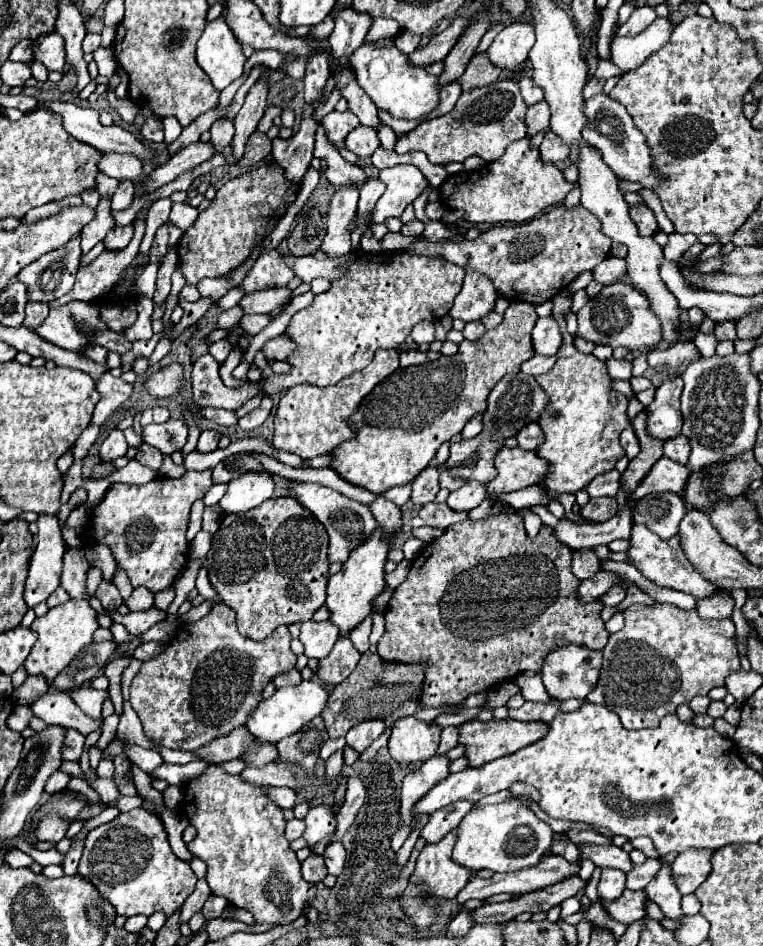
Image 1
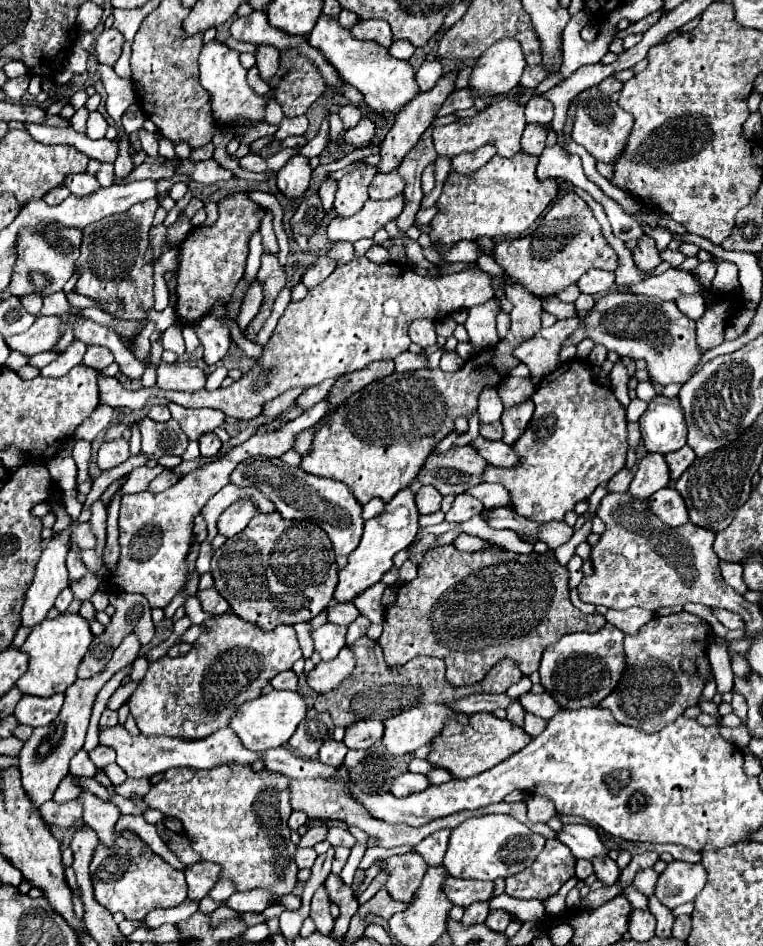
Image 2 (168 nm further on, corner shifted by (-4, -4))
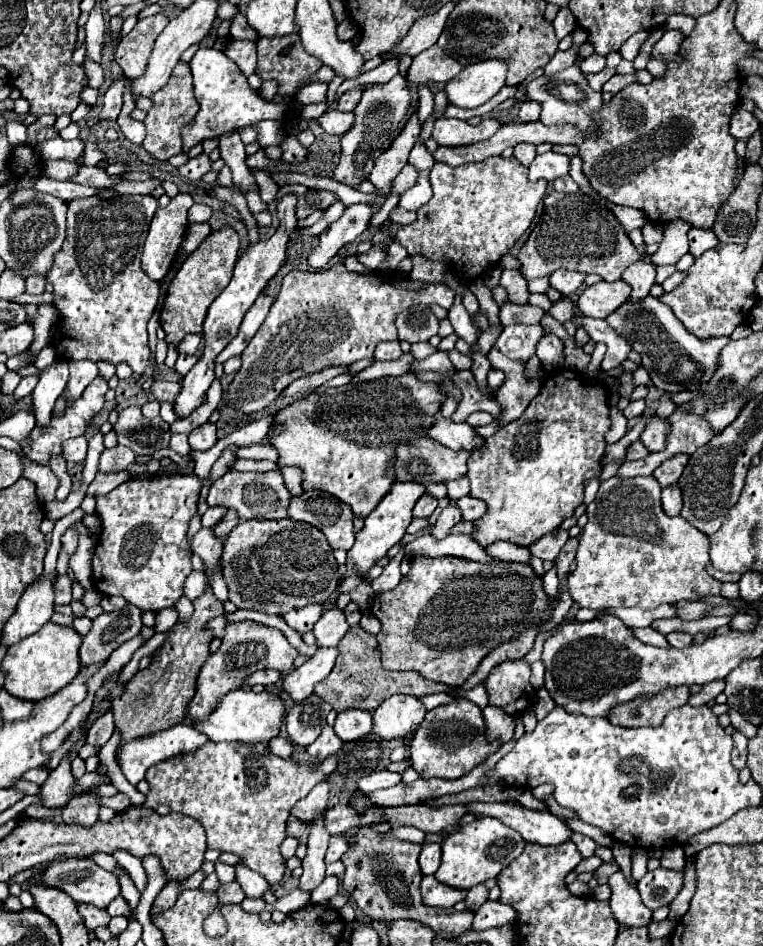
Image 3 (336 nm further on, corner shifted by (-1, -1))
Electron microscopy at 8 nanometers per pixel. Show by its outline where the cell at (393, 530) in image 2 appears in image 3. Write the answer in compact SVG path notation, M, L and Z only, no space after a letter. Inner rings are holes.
M395 482L389 490L389 494L385 494L385 498L373 508L373 512L365 518L365 526L363 530L357 534L353 548L347 554L347 570L345 576L351 574L365 574L379 558L383 558L387 554L387 550L391 546L395 546L403 536L405 530L409 526L409 522L413 520L411 510L415 506L415 502L425 494L425 486L417 484L417 482Z

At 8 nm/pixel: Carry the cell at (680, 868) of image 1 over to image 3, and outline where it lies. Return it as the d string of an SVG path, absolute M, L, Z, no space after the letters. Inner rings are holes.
M657 868L653 872L647 872L637 882L641 902L649 910L655 910L659 906L667 906L679 894L681 886L683 886L683 874L667 870L667 868Z

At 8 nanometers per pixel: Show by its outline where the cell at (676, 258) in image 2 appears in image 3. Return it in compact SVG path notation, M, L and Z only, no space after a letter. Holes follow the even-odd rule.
M545 152L535 156L535 160L529 166L529 180L539 180L545 178L547 182L553 182L561 176L569 174L569 158L563 154L555 154L555 152Z

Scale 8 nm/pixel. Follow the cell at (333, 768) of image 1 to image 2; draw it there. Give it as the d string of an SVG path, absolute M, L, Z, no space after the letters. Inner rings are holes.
M330 739L330 741L326 741L326 743L320 747L320 761L322 761L324 765L340 767L342 761L344 761L344 757L346 757L346 753L348 753L348 749L346 749L344 743L338 743L338 741Z

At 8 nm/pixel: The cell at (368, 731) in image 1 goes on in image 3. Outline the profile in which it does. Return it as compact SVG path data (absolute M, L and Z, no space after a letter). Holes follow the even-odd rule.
M345 710L339 712L335 718L335 732L343 742L363 738L365 734L371 732L371 726L373 726L371 712L365 710Z

